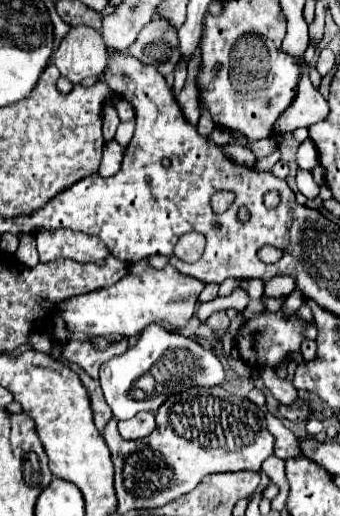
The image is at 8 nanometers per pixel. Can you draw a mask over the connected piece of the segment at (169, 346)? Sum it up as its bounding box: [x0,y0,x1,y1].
[100,325,224,421]

